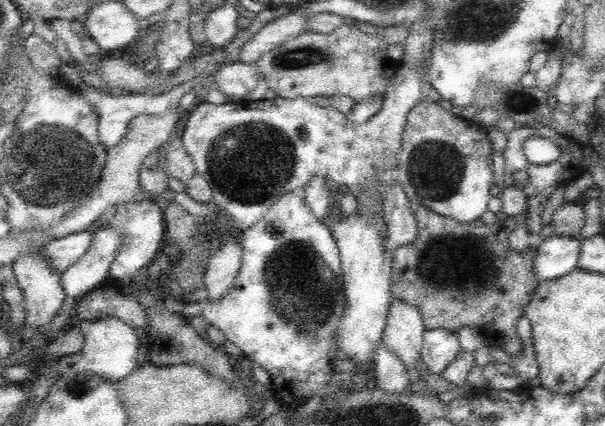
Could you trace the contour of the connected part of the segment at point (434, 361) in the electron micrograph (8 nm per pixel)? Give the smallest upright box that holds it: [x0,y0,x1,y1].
[420,328,460,374]

